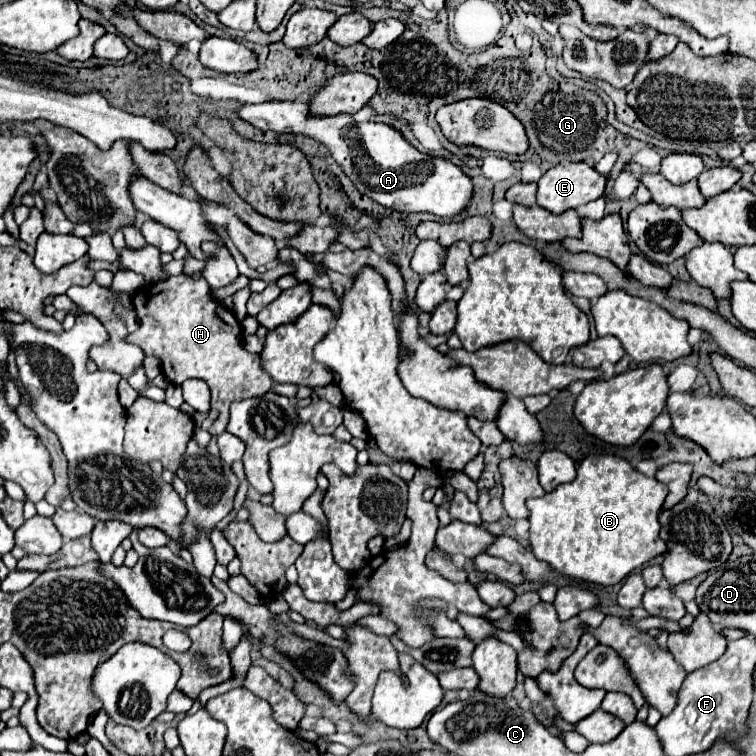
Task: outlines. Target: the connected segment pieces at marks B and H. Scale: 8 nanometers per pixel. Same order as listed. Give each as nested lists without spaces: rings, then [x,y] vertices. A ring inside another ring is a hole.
[[[590,454],[578,464],[578,476],[572,482],[560,484],[554,492],[526,502],[530,510],[530,546],[538,560],[550,564],[564,576],[580,578],[594,584],[618,584],[632,570],[644,566],[656,556],[662,556],[668,546],[660,540],[658,512],[668,494],[666,484],[648,478],[634,470],[630,462],[614,454]]]
[[[180,274],[180,276],[170,276],[158,286],[146,286],[134,296],[134,310],[140,320],[140,330],[136,330],[134,334],[128,334],[128,340],[132,344],[138,344],[144,350],[144,354],[160,358],[162,372],[172,384],[182,384],[184,380],[190,380],[190,378],[200,378],[208,384],[212,392],[212,408],[220,412],[220,416],[210,426],[210,434],[218,436],[226,430],[228,408],[234,400],[262,396],[272,388],[272,380],[268,372],[262,368],[260,356],[250,354],[242,346],[240,322],[234,318],[230,310],[226,310],[220,302],[212,298],[204,278],[190,278],[186,274]]]

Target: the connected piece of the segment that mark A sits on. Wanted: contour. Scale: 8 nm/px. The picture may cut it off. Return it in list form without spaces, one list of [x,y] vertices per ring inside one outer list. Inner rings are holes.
[[[278,100],[242,104],[236,114],[258,130],[304,134],[326,144],[332,152],[332,158],[342,166],[354,186],[386,208],[398,212],[430,212],[442,218],[450,218],[460,214],[470,202],[472,182],[458,166],[438,156],[418,152],[410,142],[406,142],[406,138],[398,130],[388,124],[358,124],[352,120],[350,114],[312,118],[308,114],[308,104]]]

